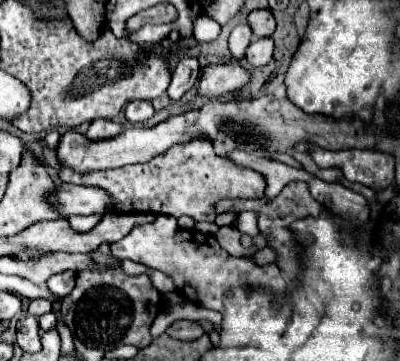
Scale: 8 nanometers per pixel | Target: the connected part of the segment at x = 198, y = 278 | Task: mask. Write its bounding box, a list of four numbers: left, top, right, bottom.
[110,215,287,311]

